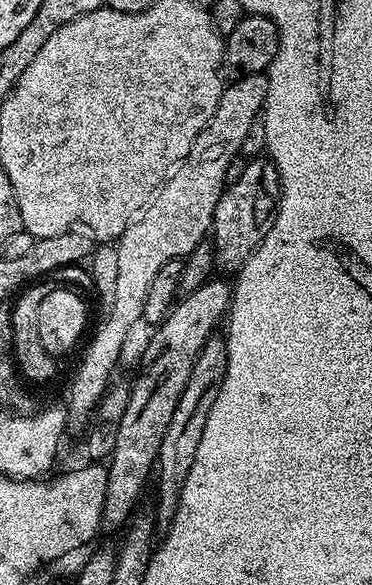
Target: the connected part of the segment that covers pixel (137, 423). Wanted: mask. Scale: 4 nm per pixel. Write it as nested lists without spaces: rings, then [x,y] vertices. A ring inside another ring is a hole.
[[[217,281],[204,282],[198,290],[188,291],[161,321],[160,326],[152,331],[153,339],[145,346],[145,355],[141,358],[145,367],[138,372],[137,379],[132,379],[127,409],[123,411],[123,420],[115,436],[115,448],[107,459],[109,476],[107,496],[103,500],[102,531],[120,531],[133,516],[133,505],[140,500],[145,485],[148,482],[150,485],[159,456],[159,444],[163,444],[167,424],[171,424],[171,415],[179,404],[179,396],[183,396],[183,388],[187,388],[191,368],[195,368],[195,360],[203,344],[214,337],[216,330],[213,329],[220,322],[222,325],[229,309],[230,283]]]

